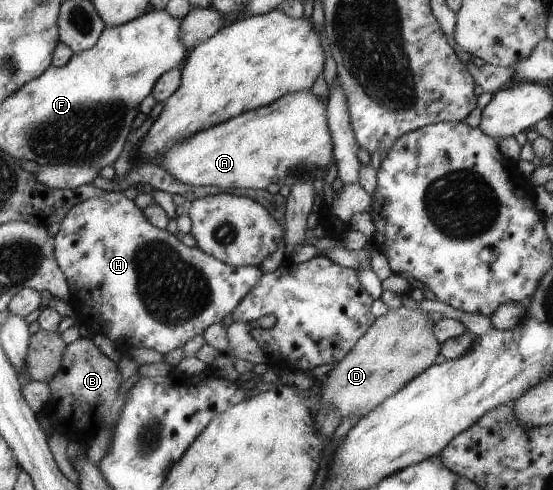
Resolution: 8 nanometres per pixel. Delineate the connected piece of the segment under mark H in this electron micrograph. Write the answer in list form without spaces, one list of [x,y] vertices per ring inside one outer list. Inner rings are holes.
[[[106,192],[102,197],[90,198],[82,203],[76,204],[67,216],[61,221],[60,229],[55,235],[55,258],[59,262],[60,269],[68,277],[68,285],[72,289],[72,297],[70,297],[69,303],[75,309],[75,285],[78,287],[90,287],[92,291],[94,289],[100,289],[100,293],[96,293],[98,297],[102,295],[102,303],[104,303],[104,315],[110,313],[110,327],[98,327],[100,333],[106,333],[108,337],[112,337],[119,347],[122,347],[122,351],[127,355],[129,350],[134,347],[147,347],[148,349],[154,349],[158,353],[172,352],[176,348],[184,348],[188,339],[192,339],[196,336],[202,336],[204,331],[210,327],[213,323],[227,323],[230,320],[230,315],[238,307],[239,303],[251,292],[252,288],[255,288],[256,284],[259,284],[259,279],[264,275],[260,267],[258,266],[240,266],[236,267],[230,264],[225,264],[215,257],[205,254],[201,249],[197,247],[188,247],[182,240],[177,237],[176,234],[172,234],[167,230],[159,230],[156,226],[153,226],[148,217],[146,217],[141,209],[134,204],[134,200],[127,199],[122,192]]]

